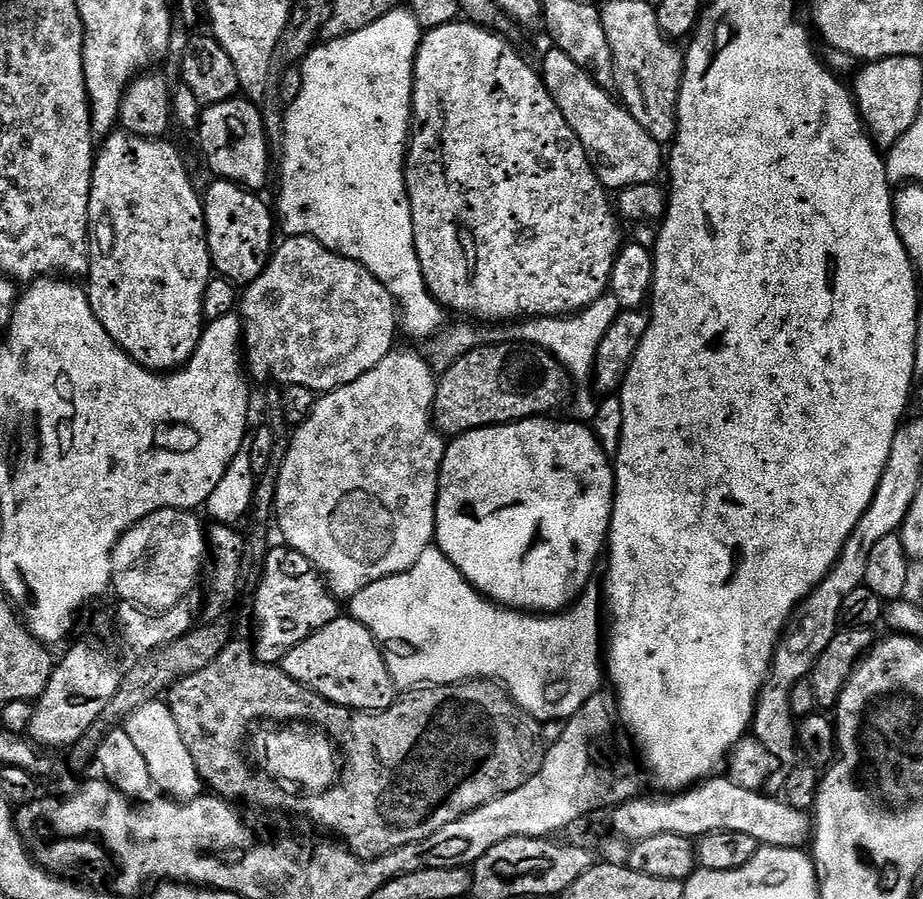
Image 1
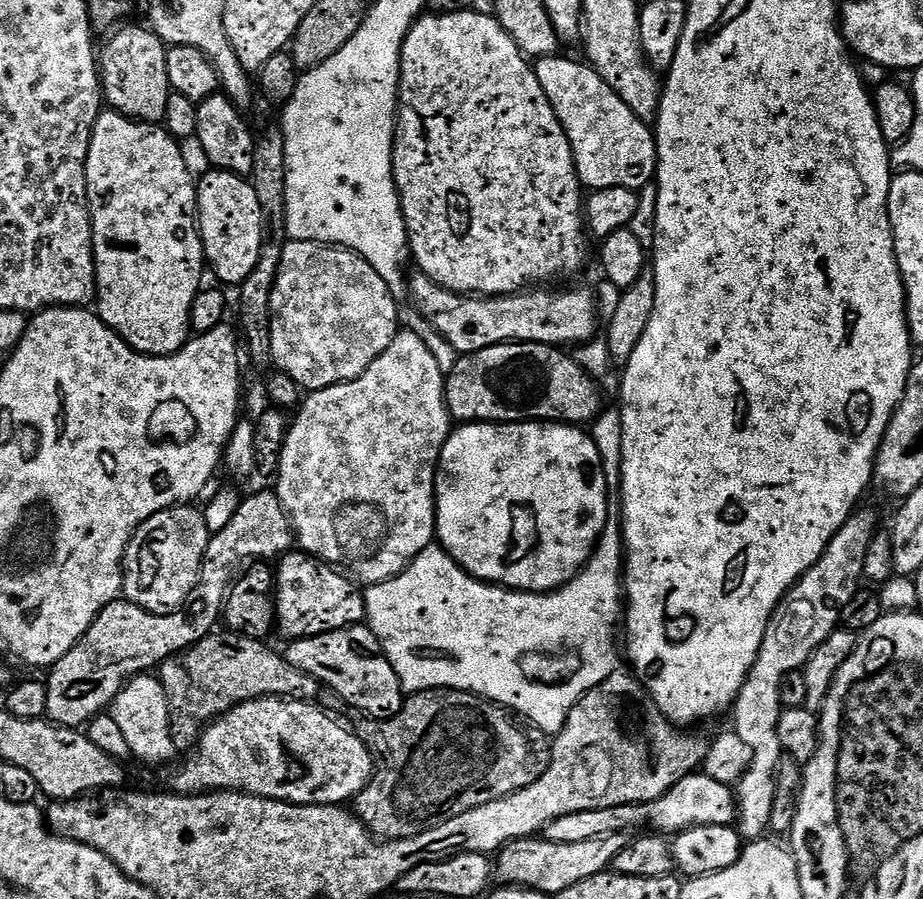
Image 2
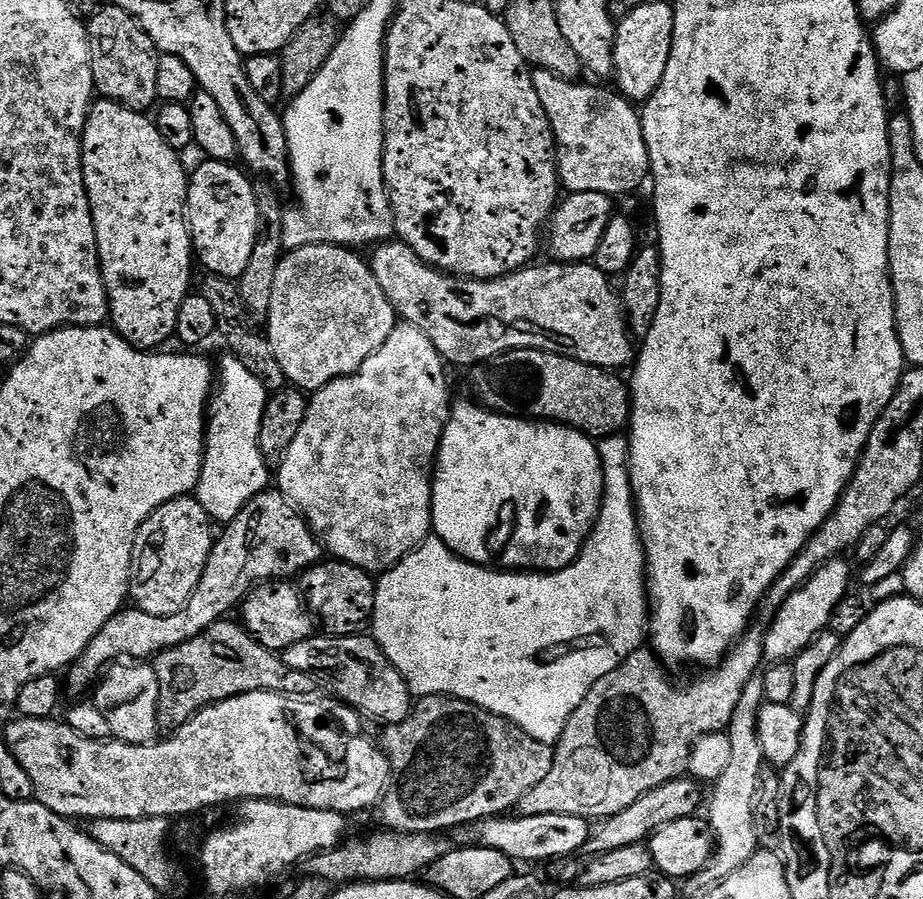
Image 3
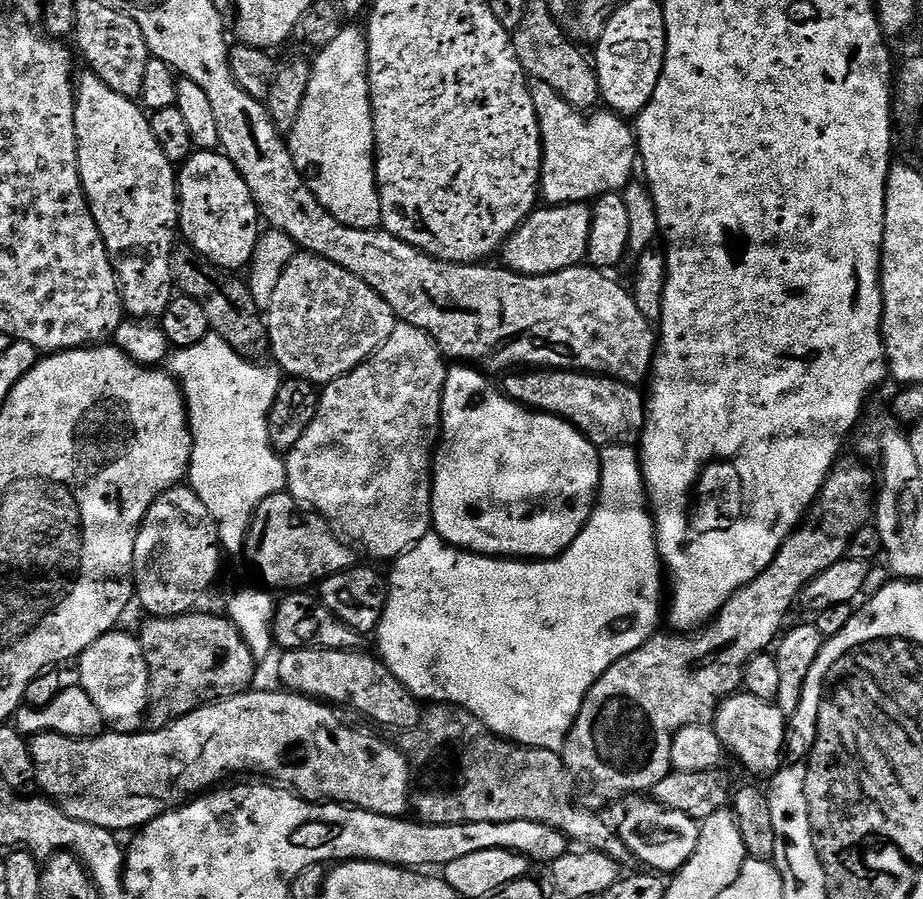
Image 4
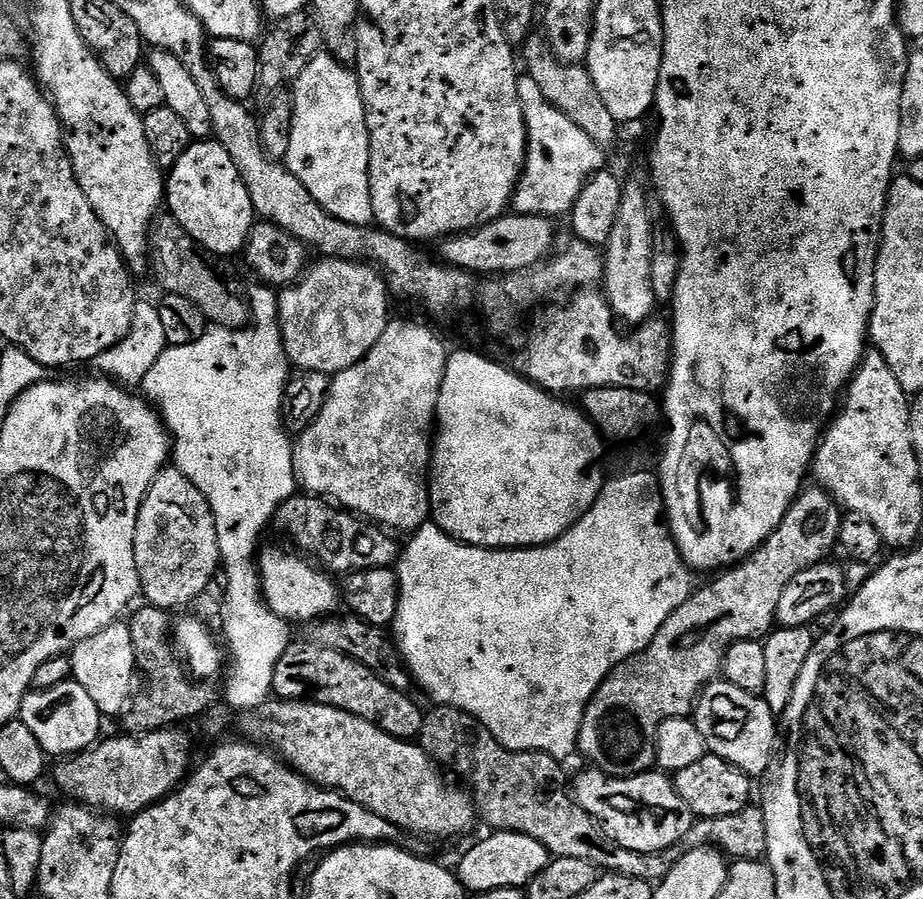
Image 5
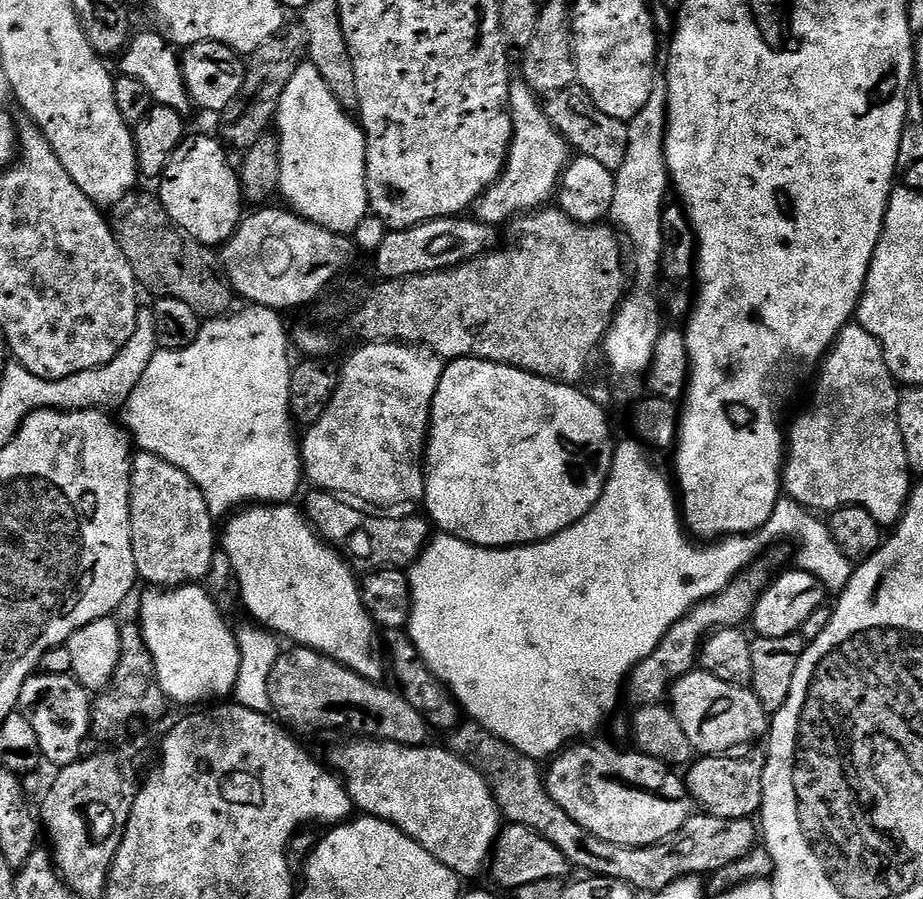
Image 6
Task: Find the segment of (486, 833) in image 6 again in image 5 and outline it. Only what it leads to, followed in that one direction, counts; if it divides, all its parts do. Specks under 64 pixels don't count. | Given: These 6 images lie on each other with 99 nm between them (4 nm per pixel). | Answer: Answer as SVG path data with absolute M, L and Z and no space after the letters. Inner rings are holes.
M279 698L269 699L267 703L256 709L254 714L249 715L248 732L253 741L263 742L275 755L279 756L284 763L300 773L300 775L311 780L314 784L319 784L320 787L329 790L335 790L340 795L346 797L347 800L358 802L362 806L366 806L366 810L370 810L374 814L378 814L378 818L386 818L386 822L390 822L401 833L413 832L414 835L420 836L416 838L428 838L424 836L437 836L440 840L452 840L455 836L464 836L472 828L472 823L477 823L478 813L471 795L468 796L460 788L455 788L452 784L447 784L444 781L445 773L438 770L437 765L430 757L424 753L424 749L419 743L411 740L399 740L390 734L386 734L378 726L374 726L370 722L366 722L366 718L358 718L354 714L350 714L346 710L338 710L334 706L326 706L325 704L314 704L311 700L282 700Z

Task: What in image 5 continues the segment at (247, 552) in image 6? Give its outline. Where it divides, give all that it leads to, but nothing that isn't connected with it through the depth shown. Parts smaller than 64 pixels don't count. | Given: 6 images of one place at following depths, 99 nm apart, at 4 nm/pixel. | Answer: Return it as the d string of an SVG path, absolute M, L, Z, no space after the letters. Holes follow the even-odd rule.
M265 547L259 553L261 590L270 610L289 622L295 622L295 620L311 622L333 615L337 611L336 600L338 604L338 588L337 585L336 588L332 585L333 577L327 571L317 567L315 563L301 558L295 551L292 552Z

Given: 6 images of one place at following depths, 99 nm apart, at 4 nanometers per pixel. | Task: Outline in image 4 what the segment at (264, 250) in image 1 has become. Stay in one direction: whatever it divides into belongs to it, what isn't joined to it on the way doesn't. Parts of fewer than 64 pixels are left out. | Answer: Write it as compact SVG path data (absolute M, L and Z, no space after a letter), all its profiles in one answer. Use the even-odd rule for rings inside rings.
M196 150L178 172L180 193L179 231L198 254L220 268L247 269L252 263L256 243L262 235L262 217L250 194L250 186L235 166L219 150Z

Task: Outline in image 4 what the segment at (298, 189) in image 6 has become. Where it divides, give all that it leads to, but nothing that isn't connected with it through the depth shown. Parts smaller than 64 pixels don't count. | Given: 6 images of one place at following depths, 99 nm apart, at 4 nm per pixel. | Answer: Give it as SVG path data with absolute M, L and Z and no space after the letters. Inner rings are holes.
M341 27L338 38L325 48L319 49L317 60L312 64L312 77L302 102L296 124L290 133L290 147L296 169L304 176L310 190L322 202L322 206L338 222L355 228L379 228L380 195L376 189L374 167L374 122L372 121L372 99L368 85L368 42L363 31Z

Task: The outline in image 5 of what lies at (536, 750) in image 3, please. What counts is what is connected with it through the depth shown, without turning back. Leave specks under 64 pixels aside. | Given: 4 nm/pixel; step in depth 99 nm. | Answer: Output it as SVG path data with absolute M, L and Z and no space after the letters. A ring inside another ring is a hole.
M436 706L433 709L432 713L429 711L425 715L418 743L424 749L424 753L441 769L453 768L458 775L469 776L472 779L472 784L476 787L476 792L474 791L476 811L479 819L489 824L489 829L526 834L542 842L542 846L546 846L546 850L553 857L582 858L582 862L590 862L593 868L608 874L659 882L670 871L674 863L671 855L663 852L626 850L600 831L596 821L576 805L573 793L570 791L570 780L564 777L565 765L561 761L545 752L511 752L506 746L498 743L494 734L490 734L490 730L486 730L486 726L482 726L470 714L457 708L443 706Z

